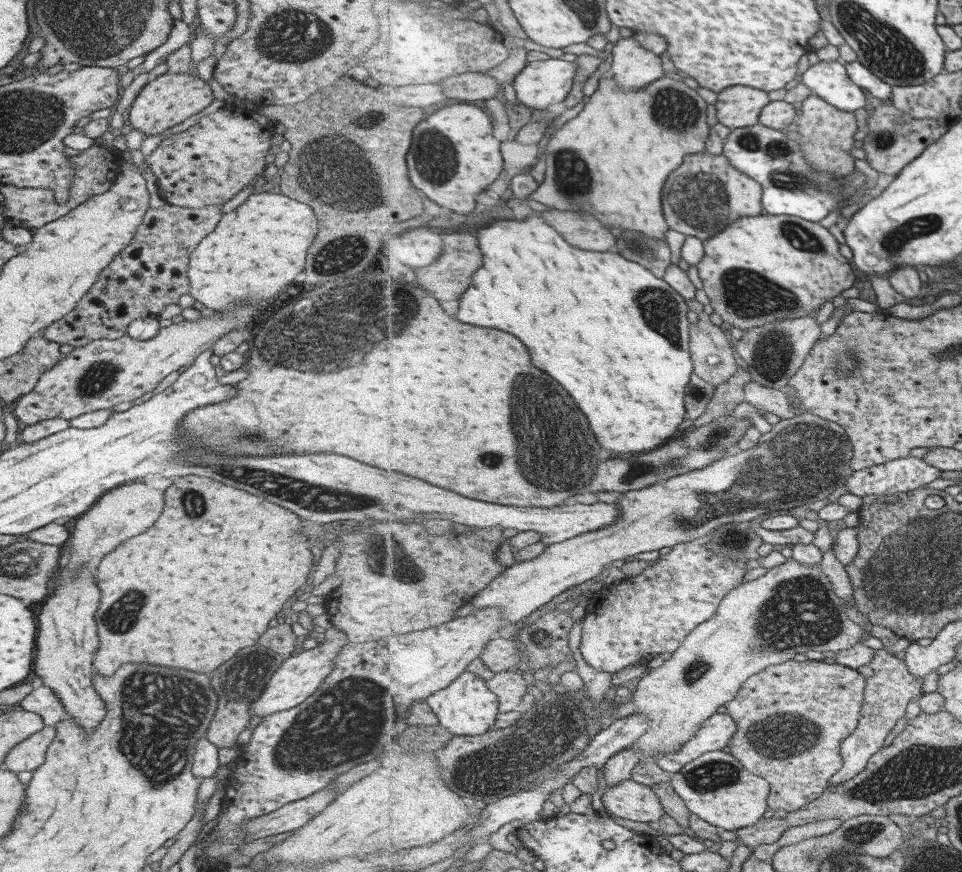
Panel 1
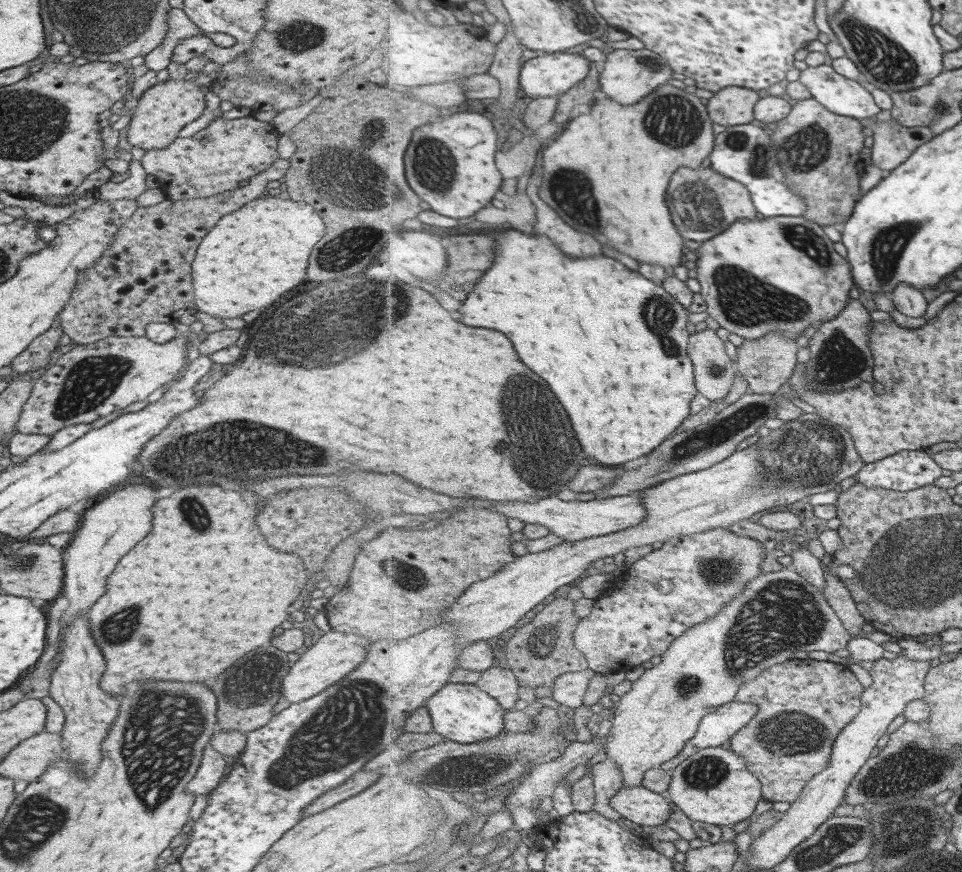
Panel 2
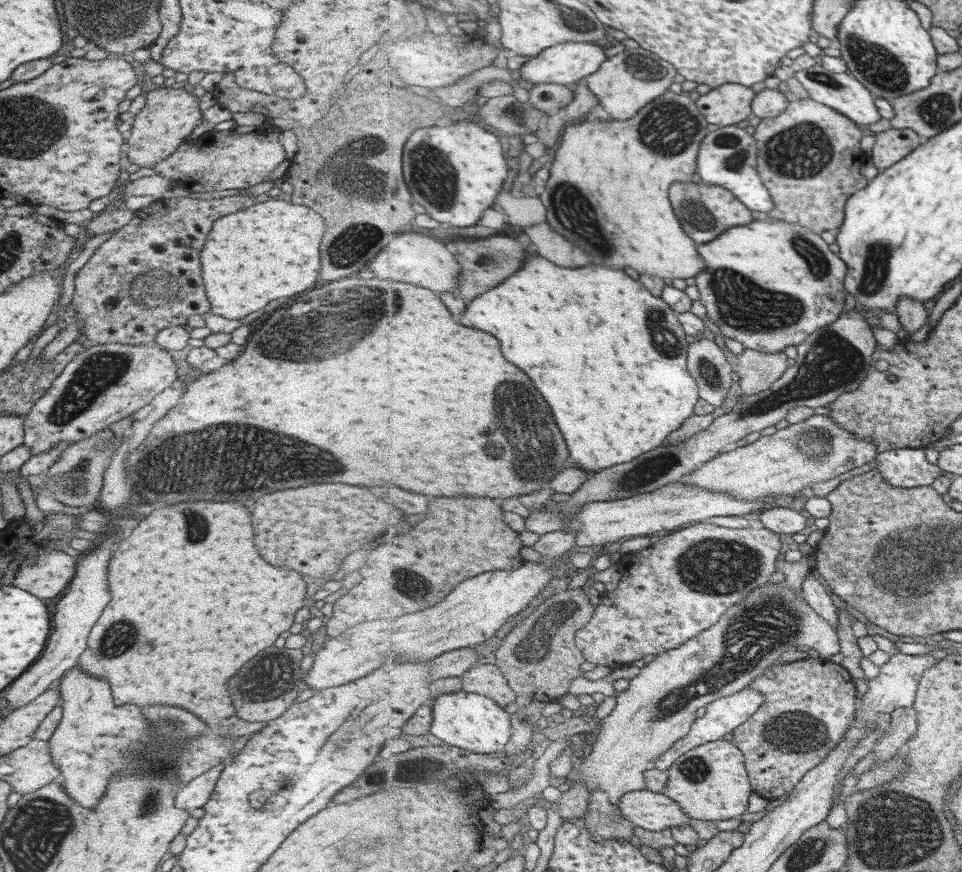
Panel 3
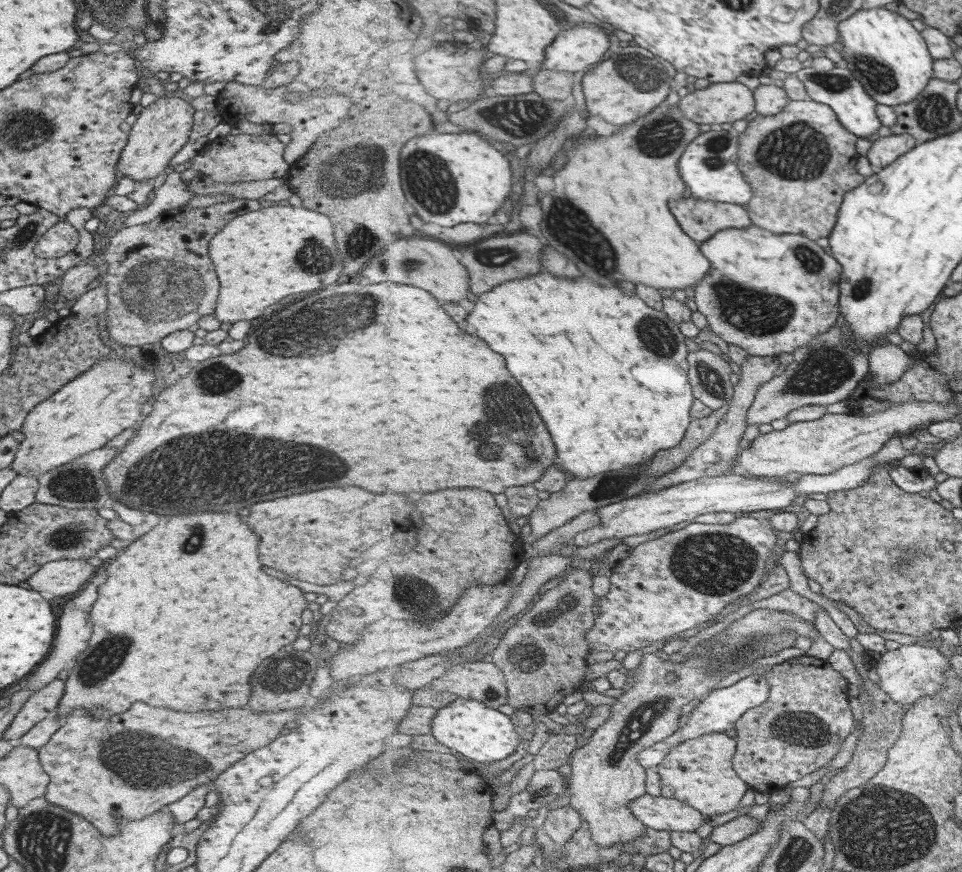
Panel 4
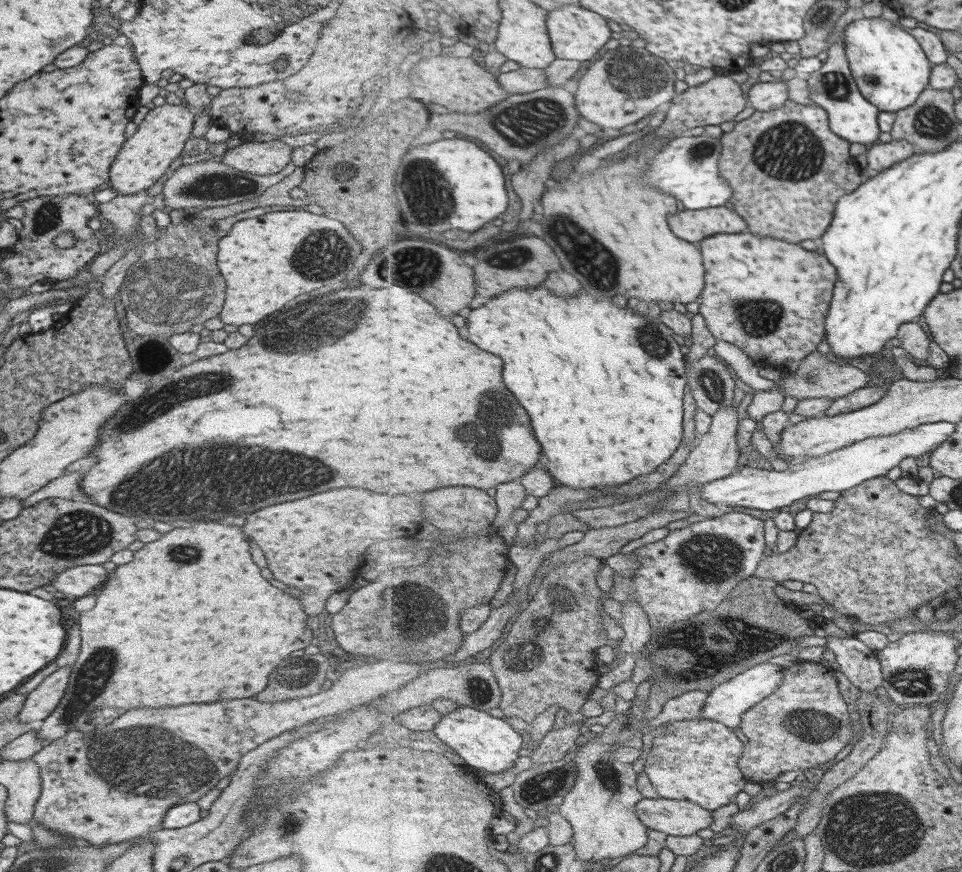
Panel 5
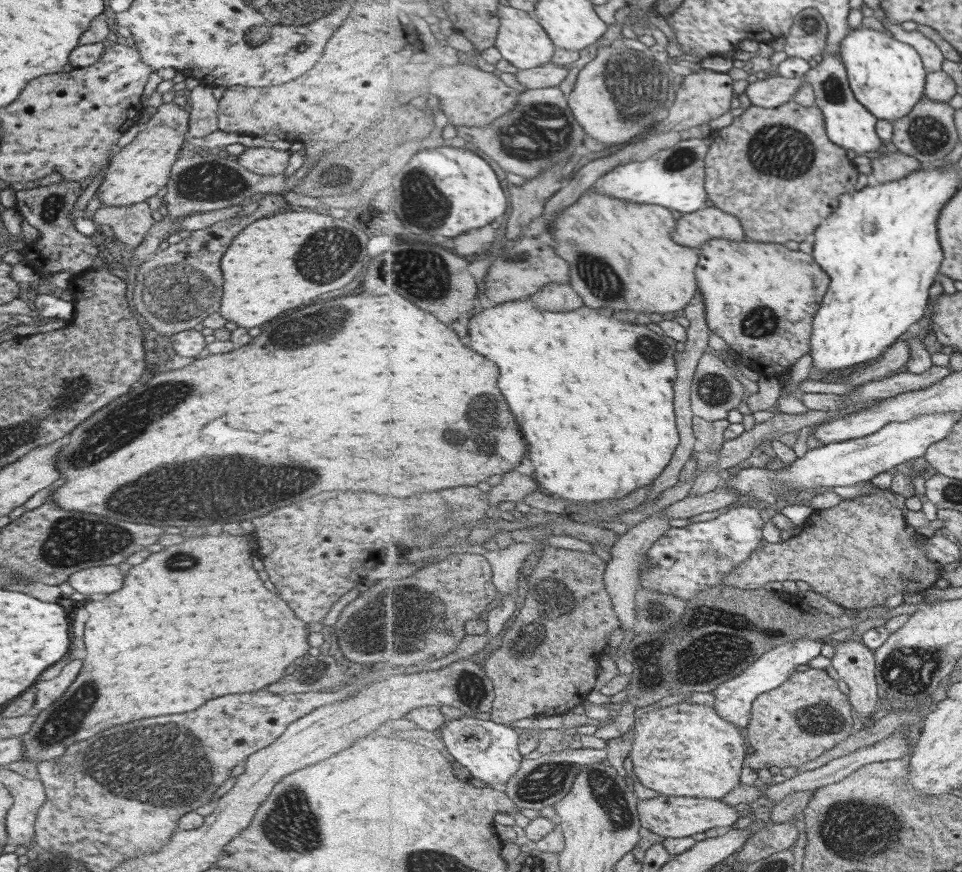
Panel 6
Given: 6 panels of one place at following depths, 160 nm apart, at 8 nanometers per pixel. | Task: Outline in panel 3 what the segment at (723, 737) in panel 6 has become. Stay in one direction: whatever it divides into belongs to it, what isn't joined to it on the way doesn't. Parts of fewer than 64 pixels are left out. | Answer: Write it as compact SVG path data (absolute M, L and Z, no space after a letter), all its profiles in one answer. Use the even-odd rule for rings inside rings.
M719 740L707 742L681 756L668 770L669 780L664 794L673 798L693 819L697 820L729 820L737 819L747 813L749 798L755 792L750 780L749 771L745 768L744 753L734 744L734 741Z

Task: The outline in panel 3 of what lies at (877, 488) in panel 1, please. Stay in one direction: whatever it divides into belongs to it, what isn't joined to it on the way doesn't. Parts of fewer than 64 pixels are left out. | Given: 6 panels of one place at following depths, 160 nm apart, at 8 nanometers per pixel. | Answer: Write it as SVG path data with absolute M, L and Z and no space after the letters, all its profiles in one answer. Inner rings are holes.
M903 448L878 453L876 468L897 488L917 488L933 484L944 470L927 460L925 448Z

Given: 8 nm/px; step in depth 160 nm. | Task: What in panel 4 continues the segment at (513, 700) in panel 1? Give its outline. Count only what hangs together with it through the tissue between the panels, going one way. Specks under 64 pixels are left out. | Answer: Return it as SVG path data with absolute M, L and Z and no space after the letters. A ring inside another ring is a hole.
M491 662L453 665L430 686L458 694L459 697L483 701L493 708L508 704L509 700L505 673Z

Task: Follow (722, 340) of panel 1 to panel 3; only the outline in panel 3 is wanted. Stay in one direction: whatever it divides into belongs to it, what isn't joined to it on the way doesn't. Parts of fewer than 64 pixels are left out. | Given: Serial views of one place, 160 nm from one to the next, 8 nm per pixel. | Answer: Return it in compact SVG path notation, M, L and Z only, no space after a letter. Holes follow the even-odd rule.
M700 337L698 341L694 341L689 345L688 351L689 368L700 386L700 398L707 400L718 408L723 406L734 384L733 372L735 372L735 365L729 363L725 352L723 352L723 347L721 348L714 339Z

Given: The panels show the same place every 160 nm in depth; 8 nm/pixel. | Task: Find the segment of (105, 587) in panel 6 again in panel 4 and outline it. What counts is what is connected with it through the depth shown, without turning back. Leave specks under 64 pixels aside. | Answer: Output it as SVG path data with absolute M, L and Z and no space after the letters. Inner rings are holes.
M83 559L49 561L27 578L27 584L35 592L49 592L57 598L79 592L95 570Z

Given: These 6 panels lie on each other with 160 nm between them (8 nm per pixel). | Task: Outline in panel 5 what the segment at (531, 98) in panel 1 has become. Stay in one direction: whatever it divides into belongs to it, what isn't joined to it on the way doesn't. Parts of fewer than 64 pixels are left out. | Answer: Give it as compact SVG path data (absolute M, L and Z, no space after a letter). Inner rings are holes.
M566 4L551 10L548 14L548 29L556 57L585 62L602 54L605 44L613 38L613 30L609 28L607 21L604 16L583 8L581 5Z

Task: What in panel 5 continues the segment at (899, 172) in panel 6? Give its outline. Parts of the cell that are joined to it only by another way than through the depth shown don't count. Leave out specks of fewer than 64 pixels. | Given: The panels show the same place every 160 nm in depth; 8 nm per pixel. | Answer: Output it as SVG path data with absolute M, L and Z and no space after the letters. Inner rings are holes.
M907 139L895 140L888 143L877 142L865 152L868 162L868 170L872 173L880 173L894 164L913 156L917 152L915 145Z

